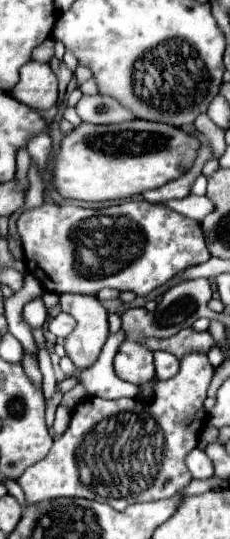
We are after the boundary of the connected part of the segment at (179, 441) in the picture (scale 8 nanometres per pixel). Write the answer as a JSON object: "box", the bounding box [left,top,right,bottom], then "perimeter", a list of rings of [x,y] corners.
{"box":[18,351,214,511],"perimeter":[[[192,351],[180,359],[180,371],[176,377],[154,383],[154,397],[148,403],[142,403],[140,399],[106,401],[100,397],[88,397],[80,401],[72,411],[72,421],[66,433],[54,441],[50,453],[42,461],[30,465],[18,479],[18,485],[26,493],[26,503],[30,505],[54,497],[84,497],[108,503],[116,511],[124,511],[136,501],[142,503],[174,497],[192,481],[184,459],[192,449],[196,449],[198,435],[206,425],[204,399],[212,373],[214,369],[206,353]]]}

